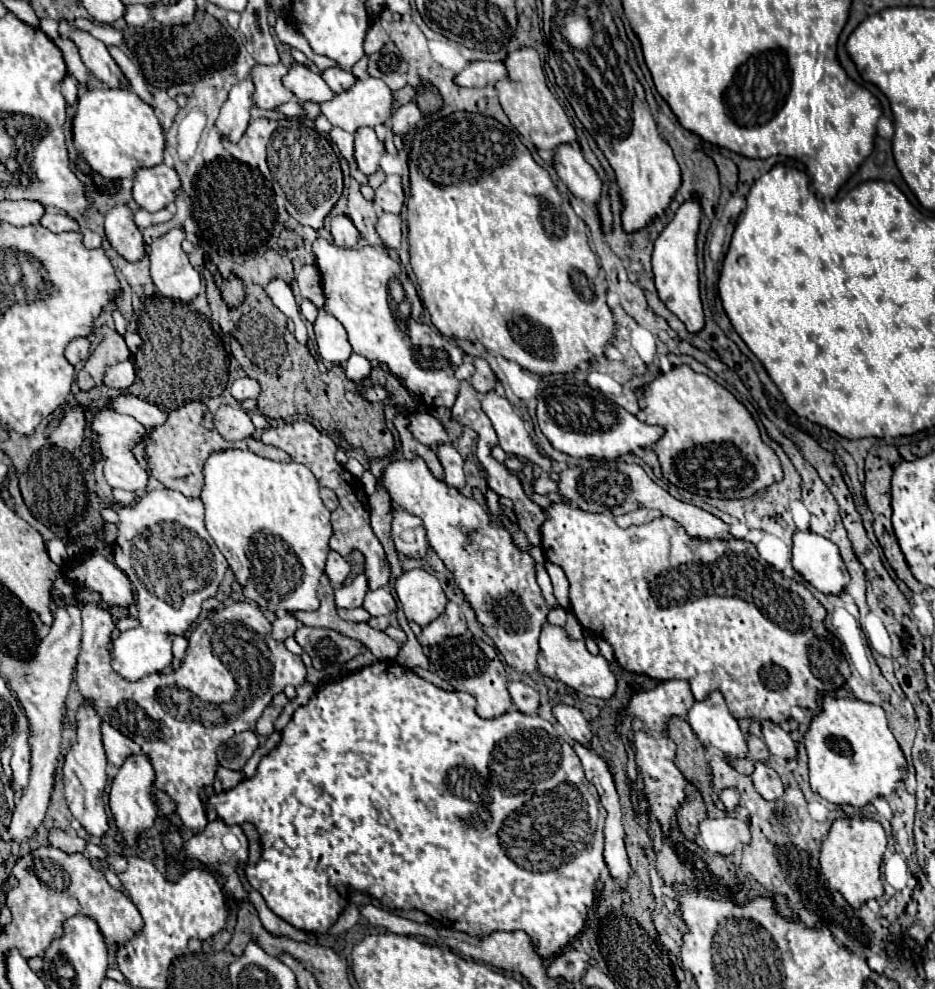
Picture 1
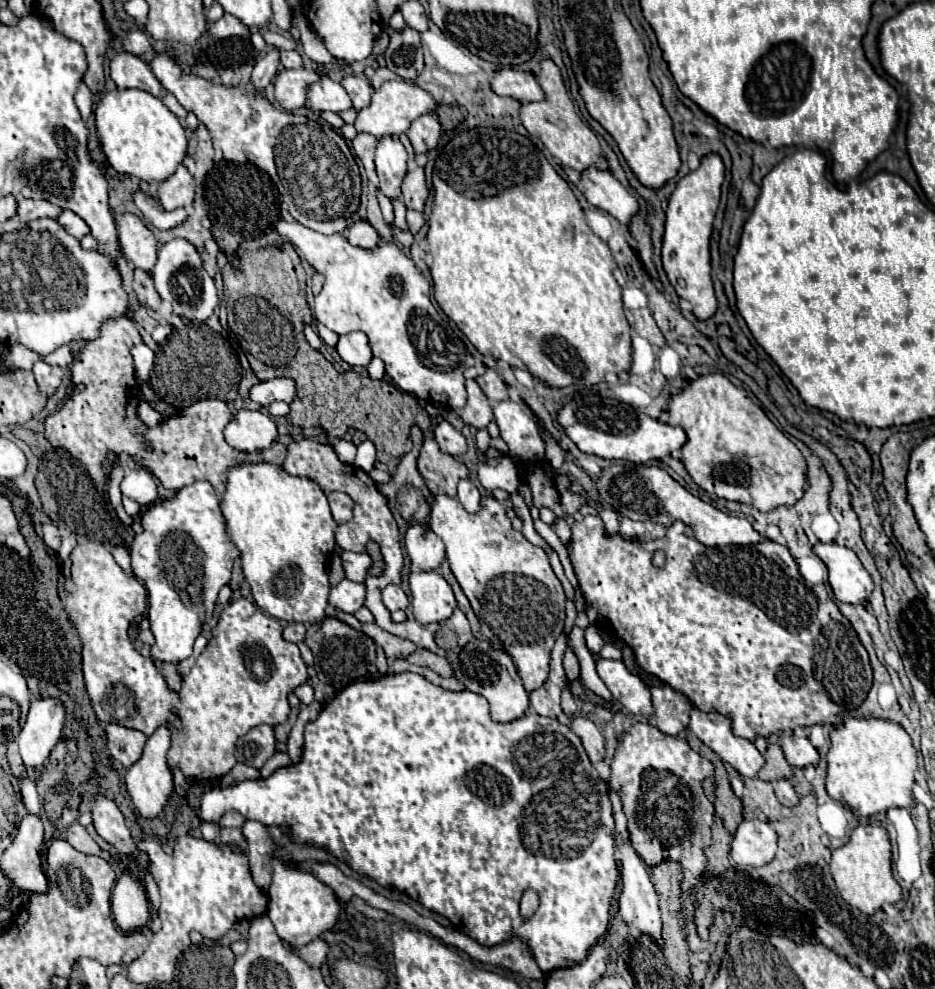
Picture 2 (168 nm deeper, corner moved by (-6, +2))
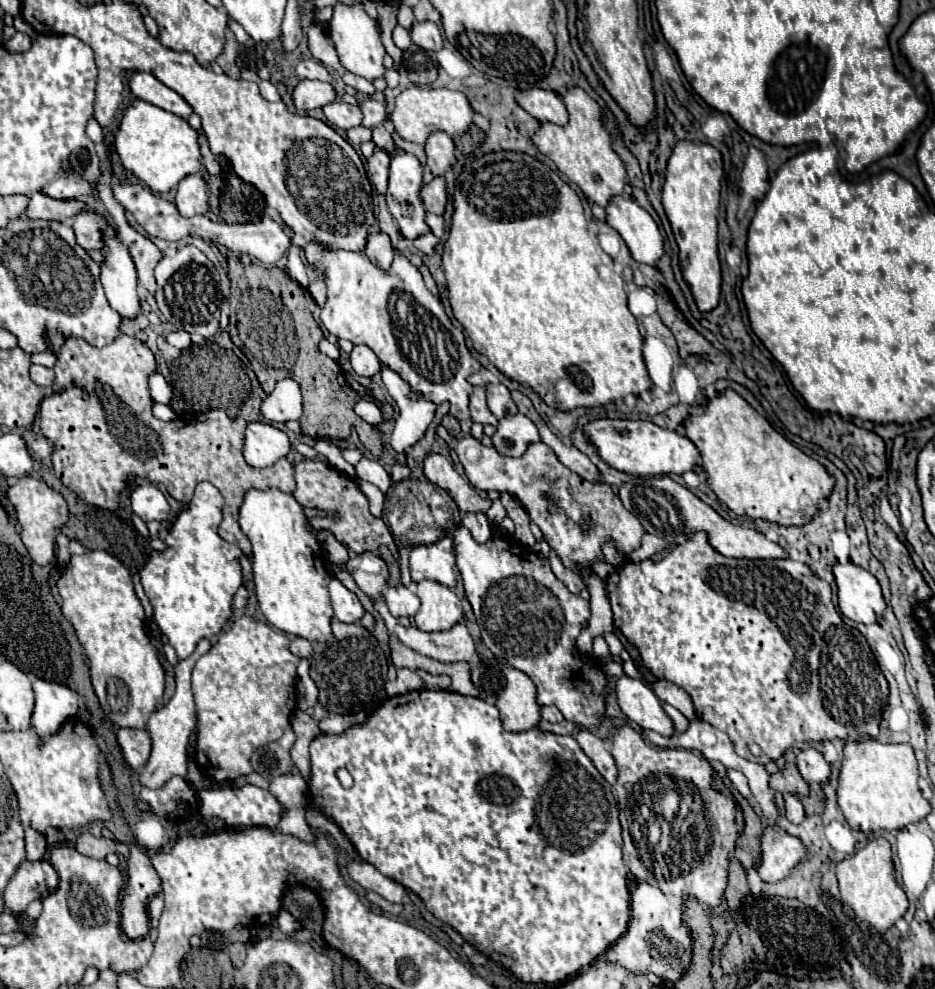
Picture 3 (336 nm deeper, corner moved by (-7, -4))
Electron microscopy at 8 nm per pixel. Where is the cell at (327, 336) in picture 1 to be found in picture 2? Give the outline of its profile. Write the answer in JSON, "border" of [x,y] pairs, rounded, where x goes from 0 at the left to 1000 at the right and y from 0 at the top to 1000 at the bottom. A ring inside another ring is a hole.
{"border":[[[386,335],[365,339],[358,353],[360,353],[363,361],[373,369],[390,371],[393,365],[397,365],[397,361],[399,361],[397,353],[393,353],[393,341]]]}

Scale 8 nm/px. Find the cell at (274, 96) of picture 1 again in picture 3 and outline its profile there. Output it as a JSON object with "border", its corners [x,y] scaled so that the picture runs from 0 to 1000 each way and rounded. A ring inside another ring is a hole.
{"border":[[[321,82],[321,86],[314,90],[314,106],[319,112],[332,112],[338,108],[347,108],[361,100],[359,90],[353,84],[347,82]]]}

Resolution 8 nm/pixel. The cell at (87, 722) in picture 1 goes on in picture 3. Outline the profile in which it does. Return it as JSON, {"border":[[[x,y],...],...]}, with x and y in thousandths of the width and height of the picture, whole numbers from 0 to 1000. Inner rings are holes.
{"border":[[[139,854],[137,891],[130,907],[130,937],[139,949],[158,945],[156,913],[171,903],[173,891],[160,873],[160,867],[148,854]]]}

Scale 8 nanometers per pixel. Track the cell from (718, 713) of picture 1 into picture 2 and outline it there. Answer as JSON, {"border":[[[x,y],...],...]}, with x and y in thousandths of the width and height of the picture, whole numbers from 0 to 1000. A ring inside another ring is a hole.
{"border":[[[741,715],[739,719],[739,731],[737,731],[737,737],[743,745],[748,745],[756,755],[760,755],[775,771],[780,771],[782,776],[786,776],[793,784],[797,786],[807,786],[810,780],[816,776],[818,767],[816,763],[810,759],[810,755],[801,749],[801,747],[795,747],[795,745],[788,745],[782,737],[782,725],[773,723],[773,721],[765,721],[765,719],[750,719],[745,715]]]}

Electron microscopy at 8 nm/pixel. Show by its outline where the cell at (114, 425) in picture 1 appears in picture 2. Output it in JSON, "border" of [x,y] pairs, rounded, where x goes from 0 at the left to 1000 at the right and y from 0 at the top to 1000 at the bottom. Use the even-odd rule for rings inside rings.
{"border":[[[149,472],[149,474],[138,474],[134,476],[134,482],[129,486],[129,496],[134,503],[147,507],[149,511],[161,511],[164,507],[168,507],[168,490],[164,480]]]}

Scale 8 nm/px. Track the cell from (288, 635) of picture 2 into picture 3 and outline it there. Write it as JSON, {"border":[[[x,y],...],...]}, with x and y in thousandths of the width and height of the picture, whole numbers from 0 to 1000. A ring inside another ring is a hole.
{"border":[[[314,644],[310,648],[310,658],[317,664],[321,664],[321,666],[332,666],[332,662],[334,662],[334,650],[327,648],[327,646],[323,646],[323,644]]]}

